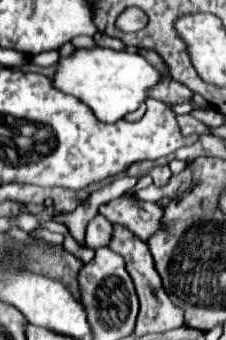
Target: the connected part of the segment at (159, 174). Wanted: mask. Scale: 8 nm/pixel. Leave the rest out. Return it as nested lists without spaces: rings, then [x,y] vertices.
[[[157,165],[151,169],[151,177],[155,183],[167,183],[171,179],[171,171],[167,165]]]

